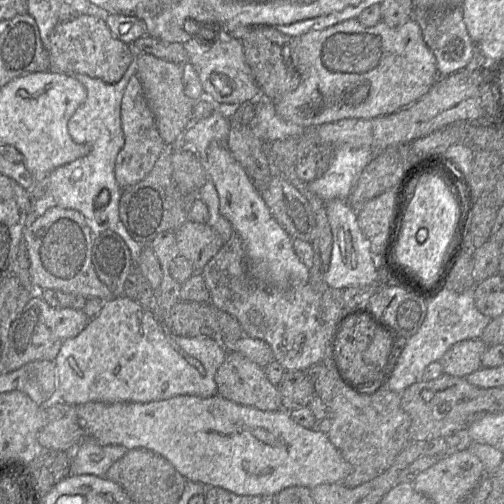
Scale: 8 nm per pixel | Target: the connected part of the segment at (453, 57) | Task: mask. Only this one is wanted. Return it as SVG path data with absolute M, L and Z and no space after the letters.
M445 5L431 9L417 9L412 18L419 24L423 39L435 56L439 76L449 76L465 69L474 55L474 43L463 21L460 5Z

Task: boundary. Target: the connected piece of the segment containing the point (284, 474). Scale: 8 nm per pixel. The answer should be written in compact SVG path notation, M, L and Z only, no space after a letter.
M219 394L202 398L191 395L178 395L169 399L147 403L137 402L87 402L77 406L79 424L84 429L86 436L95 439L101 445L122 445L128 450L144 448L166 458L175 469L188 481L201 483L207 487L220 487L237 495L263 496L277 495L281 490L291 486L305 486L310 489L319 484L342 483L351 472L351 465L342 457L340 452L331 443L328 435L313 429L307 429L297 424L291 417L290 411L280 409L277 411L262 411L254 407L245 406L228 400Z

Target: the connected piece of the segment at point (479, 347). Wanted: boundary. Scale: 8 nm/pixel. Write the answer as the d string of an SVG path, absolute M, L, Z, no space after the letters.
M480 338L462 340L452 345L440 359L443 372L466 377L482 367L481 360L488 345Z

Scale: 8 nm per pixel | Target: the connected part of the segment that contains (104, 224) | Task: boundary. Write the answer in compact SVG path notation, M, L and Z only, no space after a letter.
M133 55L128 69L114 84L89 75L70 74L84 85L87 97L68 120L68 133L76 144L89 144L91 151L84 157L54 169L45 179L45 205L79 211L91 229L93 240L105 230L117 233L130 249L134 262L139 259L144 245L130 236L120 220L119 201L123 189L116 181L114 167L117 155L124 145L121 102L130 78L136 74L139 55Z

